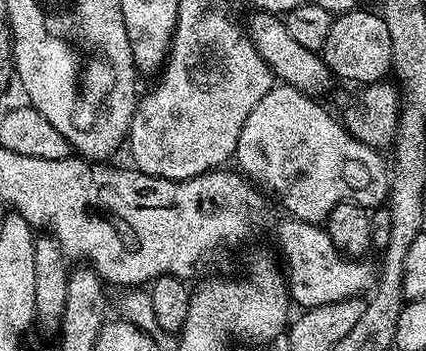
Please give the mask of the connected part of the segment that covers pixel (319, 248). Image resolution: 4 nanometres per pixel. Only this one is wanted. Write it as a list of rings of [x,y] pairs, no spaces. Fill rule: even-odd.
[[[285,220],[277,229],[277,245],[281,248],[280,260],[294,306],[301,305],[302,310],[314,309],[372,290],[375,284],[374,266],[372,269],[367,262],[361,261],[365,259],[347,257],[338,251],[335,243],[331,243],[327,230],[320,224]]]

